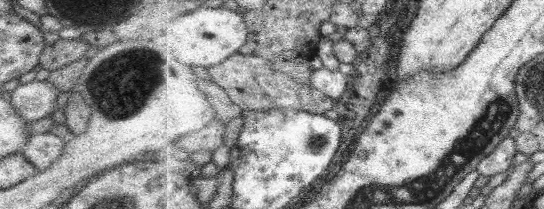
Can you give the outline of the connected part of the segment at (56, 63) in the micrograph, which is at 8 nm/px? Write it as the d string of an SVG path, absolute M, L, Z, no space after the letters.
M81 37L73 40L59 38L43 48L40 55L41 67L52 72L81 59L90 47L90 43Z

